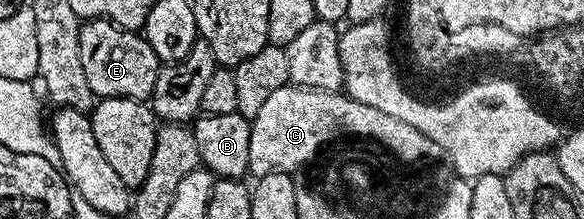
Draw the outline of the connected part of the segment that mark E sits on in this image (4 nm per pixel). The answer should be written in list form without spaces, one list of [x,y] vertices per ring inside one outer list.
[[[88,19],[80,26],[78,51],[82,71],[86,71],[86,83],[90,83],[90,91],[97,98],[151,98],[162,63],[154,55],[154,47],[139,32],[122,29],[103,19]]]

